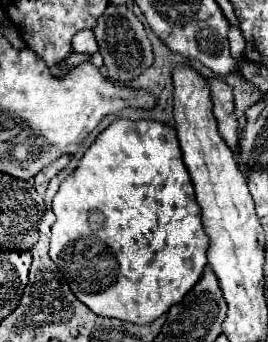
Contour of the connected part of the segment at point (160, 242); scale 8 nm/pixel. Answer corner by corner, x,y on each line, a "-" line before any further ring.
117,119
115,123
111,123
103,133
99,133
97,141
87,149
87,153
83,155
79,167
61,183
61,187
59,187
59,191
53,199
53,213
57,215
57,221
51,227
49,257
59,267
59,271
65,275
73,295
79,301
83,301
95,315
115,317
115,319
129,321
129,323
135,323
135,325
149,325
155,319
159,319
163,313
167,313
173,305
183,301
183,297
201,279
203,269
207,265
209,237
203,229
201,209
195,201
195,189
193,189
191,177
189,177
189,171
185,169
175,129
169,127
169,125
163,125
163,123
157,123
157,121
131,121
131,119

